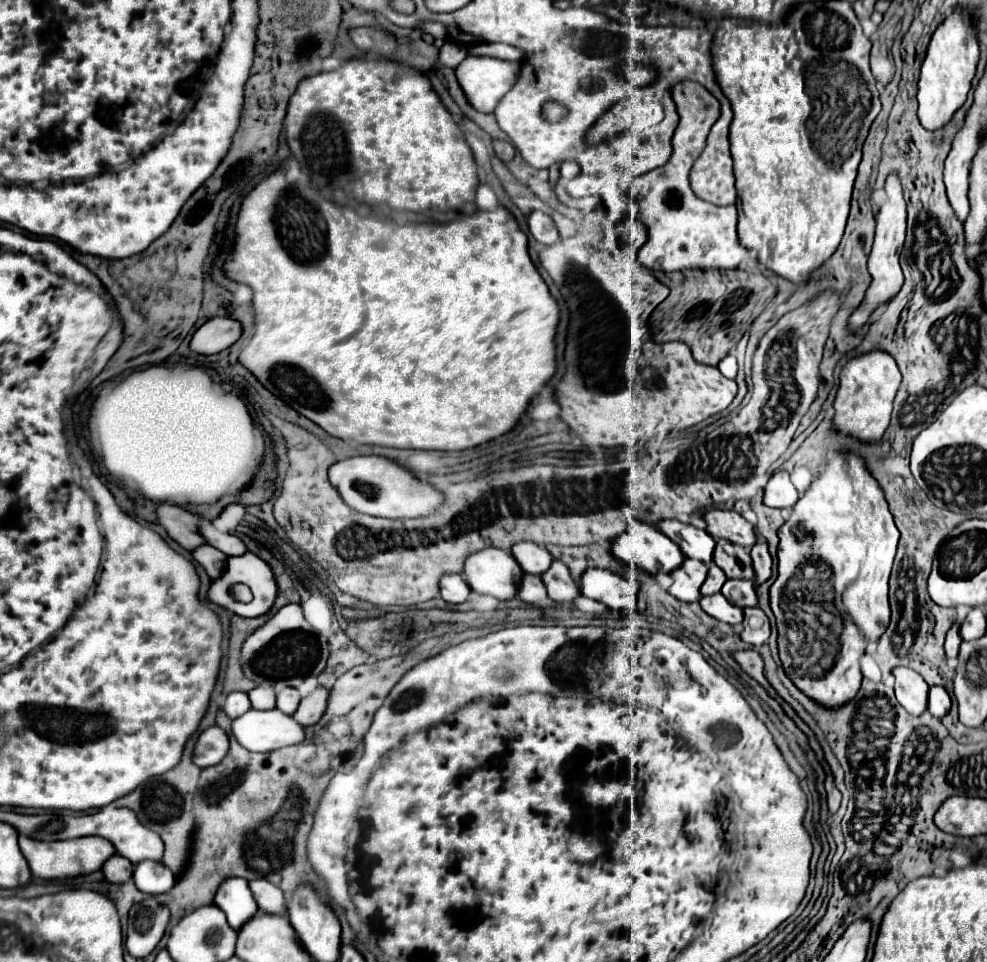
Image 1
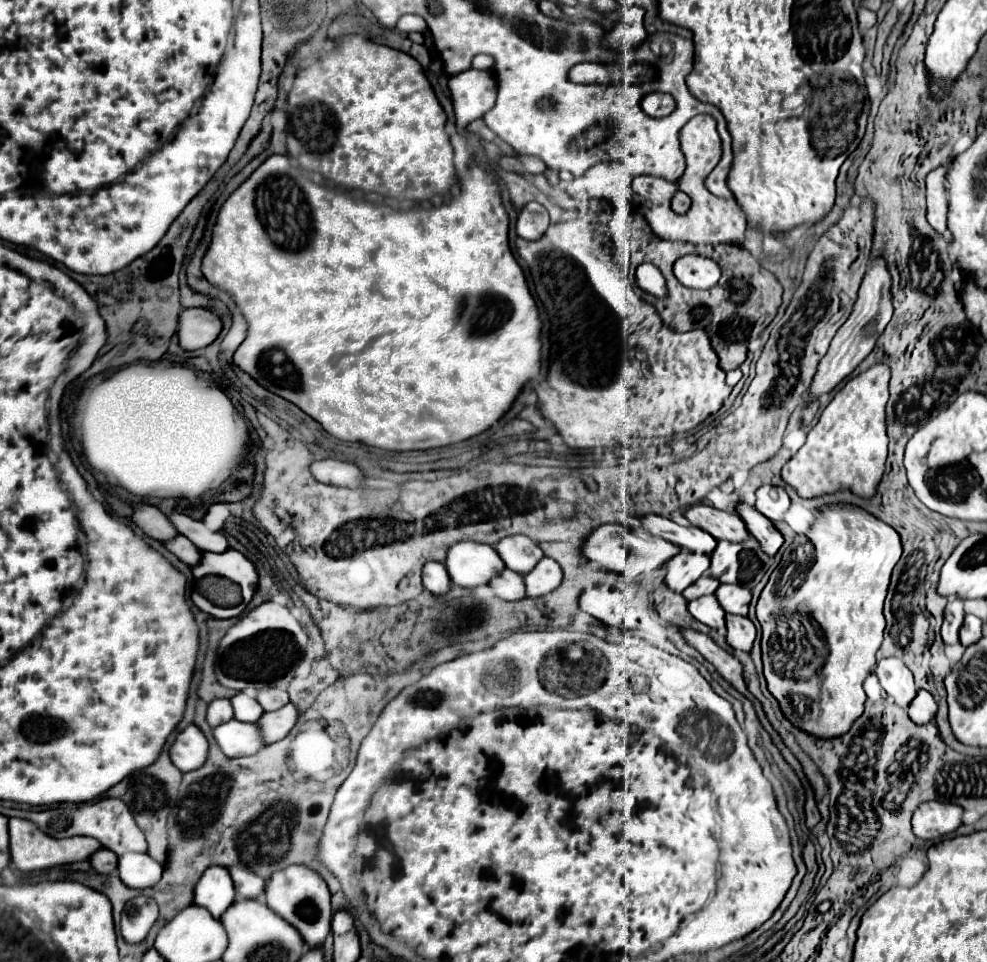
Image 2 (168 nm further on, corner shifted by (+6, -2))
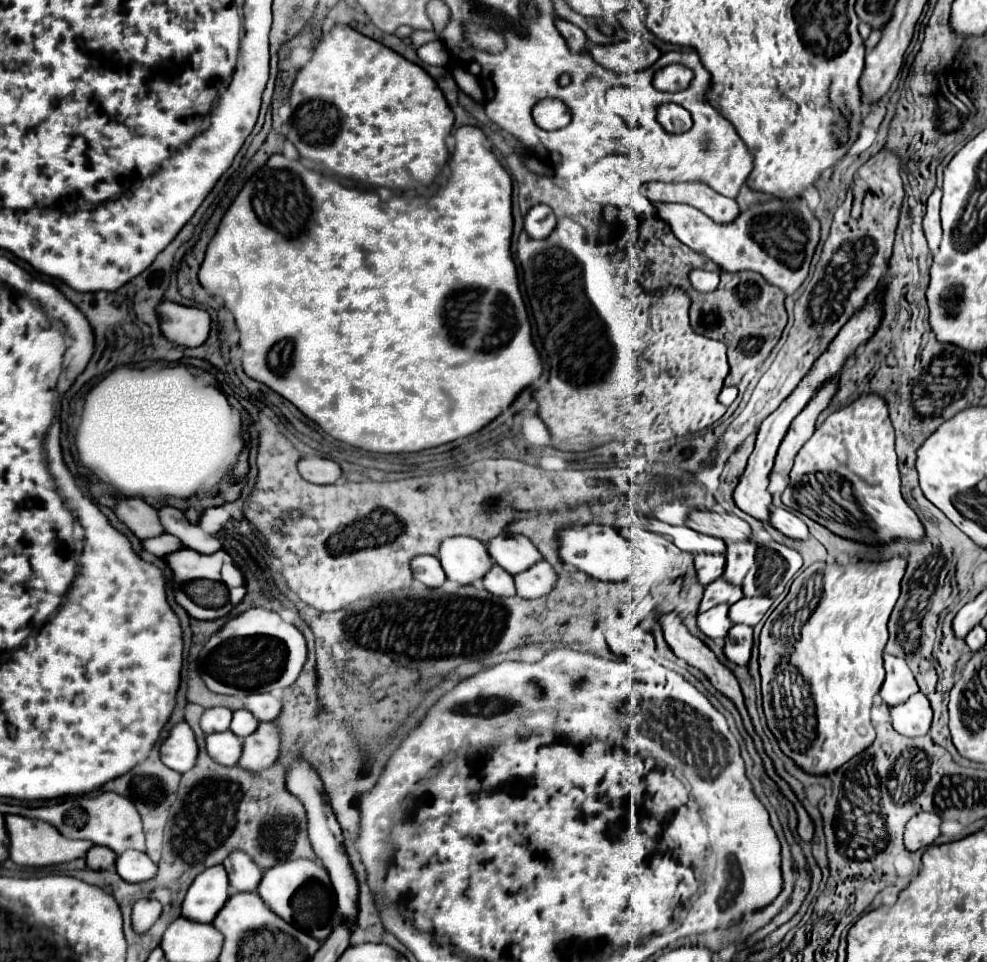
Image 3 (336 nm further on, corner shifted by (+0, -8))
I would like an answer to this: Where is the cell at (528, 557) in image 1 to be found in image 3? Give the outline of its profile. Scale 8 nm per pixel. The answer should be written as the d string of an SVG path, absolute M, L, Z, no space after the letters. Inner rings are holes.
M499 535L487 543L487 549L491 559L511 575L517 575L543 559L539 549L523 535Z

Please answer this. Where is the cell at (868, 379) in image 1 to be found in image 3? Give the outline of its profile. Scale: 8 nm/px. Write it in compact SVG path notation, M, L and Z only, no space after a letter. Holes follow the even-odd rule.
M877 393L861 395L851 405L839 409L837 413L831 413L825 419L825 423L815 429L813 437L801 447L799 455L795 457L795 465L791 469L791 481L789 481L787 489L783 491L783 503L787 509L807 515L809 519L821 523L829 531L833 531L841 537L847 537L847 539L867 543L867 545L887 543L895 537L907 537L907 539L917 541L925 535L923 525L917 519L915 511L901 497L901 481L899 481L897 453L895 453L895 433L893 433L893 425L889 421L889 409L885 407L885 399L881 399L881 395L877 395ZM817 473L837 475L837 477L845 479L845 483L851 489L851 499L843 501L841 505L811 505L811 503L815 503L815 499L813 501L809 499L809 489L805 489L805 485L809 485L809 481L805 475L817 475Z

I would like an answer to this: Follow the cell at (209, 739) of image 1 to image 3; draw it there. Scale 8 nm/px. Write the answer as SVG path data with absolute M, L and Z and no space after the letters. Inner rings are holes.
M179 723L171 729L167 741L161 745L161 761L177 773L191 771L197 761L195 733L187 723Z

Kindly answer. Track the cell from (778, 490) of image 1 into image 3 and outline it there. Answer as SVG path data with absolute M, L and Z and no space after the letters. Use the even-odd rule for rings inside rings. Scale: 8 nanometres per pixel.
M773 507L773 509L771 509L769 523L771 523L777 531L785 533L787 537L793 537L793 539L807 539L807 537L809 537L807 525L805 525L797 515L793 515L793 513L787 511L787 509Z

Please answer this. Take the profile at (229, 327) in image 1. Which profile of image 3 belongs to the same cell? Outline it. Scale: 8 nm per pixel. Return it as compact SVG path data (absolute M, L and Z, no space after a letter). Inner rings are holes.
M163 301L157 307L163 335L181 347L201 347L211 333L211 315L203 309Z

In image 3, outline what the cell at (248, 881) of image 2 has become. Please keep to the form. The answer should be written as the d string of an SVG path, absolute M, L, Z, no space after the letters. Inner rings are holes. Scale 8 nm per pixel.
M233 851L223 861L223 867L227 869L233 893L249 893L259 887L263 871L243 851Z

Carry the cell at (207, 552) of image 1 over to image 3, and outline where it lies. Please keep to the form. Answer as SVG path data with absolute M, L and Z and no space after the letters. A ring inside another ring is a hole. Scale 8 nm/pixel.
M165 533L165 535L159 535L159 537L155 537L155 539L143 541L143 547L145 547L147 551L151 551L153 555L157 555L157 557L165 557L165 555L171 555L171 553L183 549L183 543L181 543L177 537Z

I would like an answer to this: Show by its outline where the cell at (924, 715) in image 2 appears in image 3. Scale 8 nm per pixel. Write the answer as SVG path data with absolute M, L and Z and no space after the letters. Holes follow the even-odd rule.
M915 693L907 703L893 707L891 717L897 733L905 737L921 737L927 735L931 729L933 709L923 693Z

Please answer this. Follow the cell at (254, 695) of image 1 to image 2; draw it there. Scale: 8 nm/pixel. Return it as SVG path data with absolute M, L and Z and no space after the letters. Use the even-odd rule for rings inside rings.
M245 693L235 695L231 699L231 705L233 705L233 717L243 723L257 723L259 717L263 715L263 709L259 709L259 703Z

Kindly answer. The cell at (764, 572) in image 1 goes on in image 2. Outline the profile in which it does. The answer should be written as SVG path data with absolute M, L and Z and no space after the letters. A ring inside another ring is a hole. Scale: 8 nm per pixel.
M741 501L735 511L743 519L743 523L747 525L749 533L755 535L757 541L763 545L763 549L767 549L767 553L775 555L785 541L783 535L777 531L777 527L765 515L761 515L755 507L747 505L745 501Z

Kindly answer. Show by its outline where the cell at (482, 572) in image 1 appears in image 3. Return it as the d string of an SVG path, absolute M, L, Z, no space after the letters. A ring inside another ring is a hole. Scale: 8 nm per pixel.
M451 537L441 543L437 559L443 565L447 579L459 585L473 585L489 573L493 559L485 543L473 537Z

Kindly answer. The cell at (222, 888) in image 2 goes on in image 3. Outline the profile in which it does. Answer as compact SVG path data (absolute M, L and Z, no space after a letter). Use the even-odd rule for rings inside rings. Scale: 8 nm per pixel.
M223 865L205 869L189 887L183 901L183 917L199 923L213 923L217 911L229 899L229 879Z

